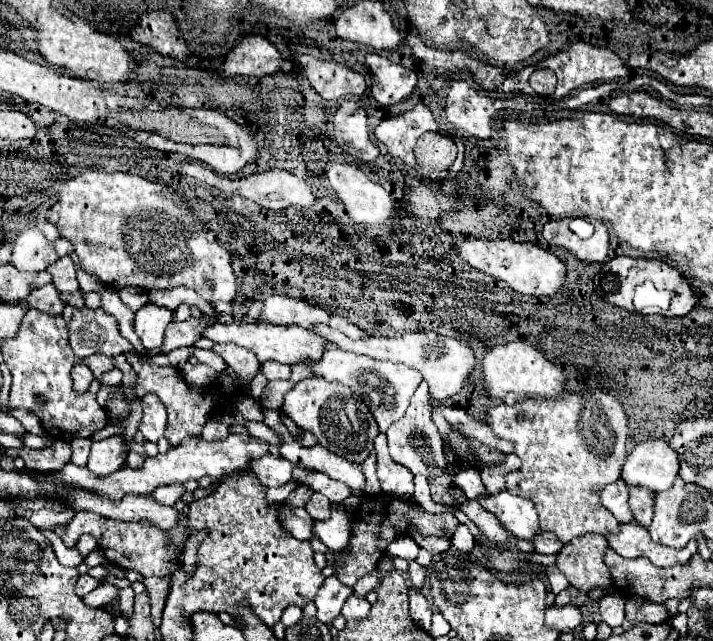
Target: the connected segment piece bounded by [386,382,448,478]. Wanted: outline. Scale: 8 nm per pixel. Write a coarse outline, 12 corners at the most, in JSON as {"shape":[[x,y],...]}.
{"shape":[[428,384],[386,430],[390,456],[438,478],[448,462],[432,422]]}

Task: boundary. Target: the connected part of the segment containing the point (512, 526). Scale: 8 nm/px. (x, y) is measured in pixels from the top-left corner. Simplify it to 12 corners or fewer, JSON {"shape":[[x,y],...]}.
{"shape":[[510,492],[478,496],[512,536],[538,532],[534,504]]}

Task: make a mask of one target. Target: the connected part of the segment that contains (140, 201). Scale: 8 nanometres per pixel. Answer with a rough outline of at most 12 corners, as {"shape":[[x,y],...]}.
{"shape":[[88,170],[56,228],[112,290],[234,300],[192,196]]}

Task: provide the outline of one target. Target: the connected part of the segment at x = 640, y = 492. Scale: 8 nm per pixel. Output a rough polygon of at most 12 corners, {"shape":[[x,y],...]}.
{"shape":[[630,488],[630,510],[644,528],[652,522],[652,496],[646,488]]}

